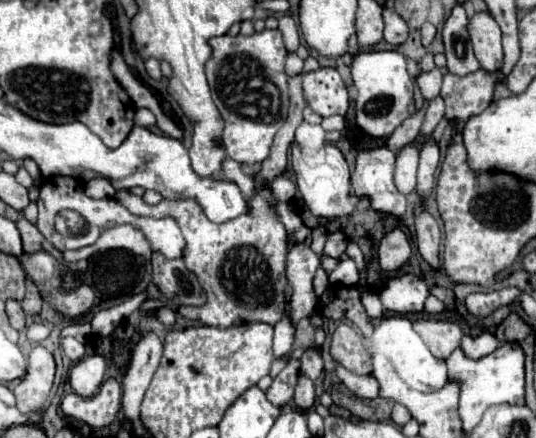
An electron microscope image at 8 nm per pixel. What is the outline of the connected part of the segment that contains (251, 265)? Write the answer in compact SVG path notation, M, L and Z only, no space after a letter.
M301 74L289 78L289 96L291 108L285 126L275 136L271 146L271 160L265 160L257 172L257 194L251 198L251 214L243 214L225 224L213 224L197 202L191 200L161 200L155 206L143 202L143 198L133 196L129 190L119 190L117 200L127 206L133 214L149 218L175 218L181 234L185 238L183 260L185 266L197 276L201 288L207 294L207 304L201 308L181 306L177 312L183 318L199 320L205 326L231 328L245 322L265 322L271 324L271 318L283 318L287 306L287 278L285 278L285 260L287 260L287 234L285 226L279 222L273 206L277 200L271 196L271 190L265 188L267 180L285 172L287 154L297 126L303 122L305 98L301 92Z

